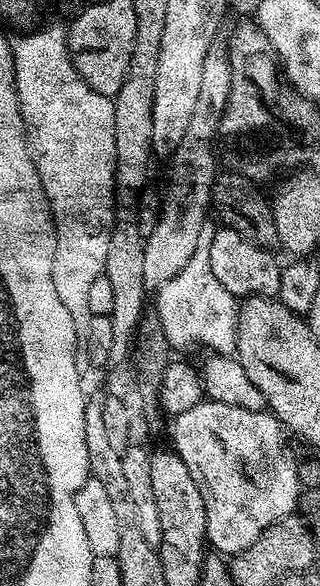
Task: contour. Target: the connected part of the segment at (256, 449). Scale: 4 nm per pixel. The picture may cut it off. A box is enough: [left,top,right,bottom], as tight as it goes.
[170,400,302,556]

